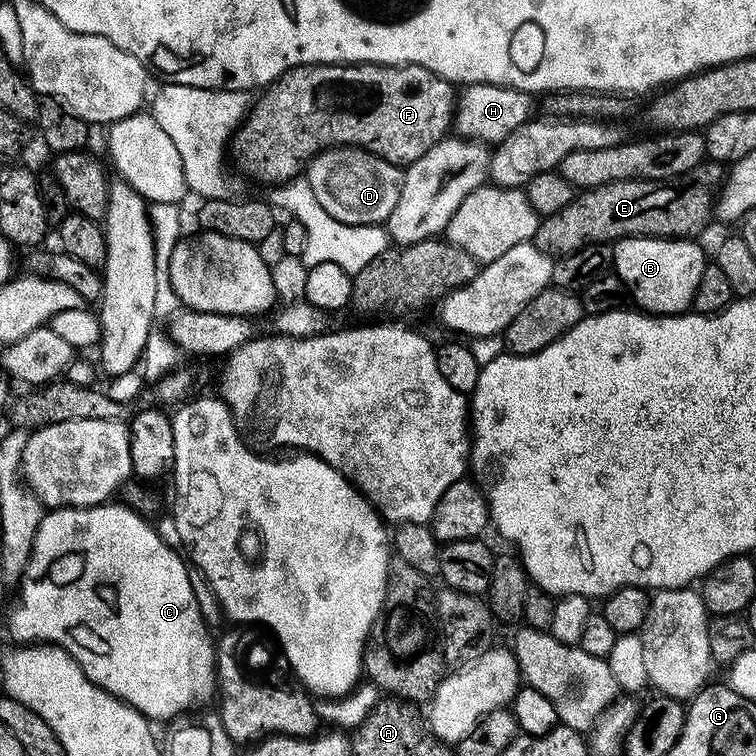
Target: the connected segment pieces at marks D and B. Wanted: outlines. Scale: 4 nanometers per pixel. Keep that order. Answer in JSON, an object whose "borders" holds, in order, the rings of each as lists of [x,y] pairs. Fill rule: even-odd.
{"borders":[[[[326,148],[308,162],[306,179],[314,190],[314,198],[322,202],[322,210],[330,218],[347,224],[383,225],[398,206],[404,176],[397,165],[386,162],[365,148]]],[[[627,236],[625,240],[615,241],[614,272],[627,286],[629,297],[636,299],[637,309],[654,316],[678,316],[692,308],[694,290],[698,290],[706,263],[704,252],[696,243],[692,238],[659,240],[656,236]]]]}

